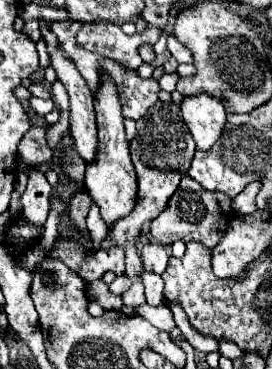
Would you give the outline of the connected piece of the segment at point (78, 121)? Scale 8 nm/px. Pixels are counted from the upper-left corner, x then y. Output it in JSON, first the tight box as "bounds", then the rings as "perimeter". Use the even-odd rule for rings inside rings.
{"bounds":[39,17,97,163],"perimeter":[[[39,17],[39,29],[41,29],[41,37],[47,43],[47,51],[49,51],[49,61],[51,67],[57,73],[57,79],[65,85],[67,95],[69,95],[69,133],[75,141],[75,149],[77,153],[89,163],[91,159],[95,159],[95,151],[97,151],[97,125],[95,125],[95,111],[93,111],[93,95],[91,89],[87,89],[87,81],[79,75],[75,63],[71,63],[71,59],[67,59],[67,55],[63,55],[63,51],[59,51],[59,39],[55,39],[55,33],[51,31],[49,23]]]}

